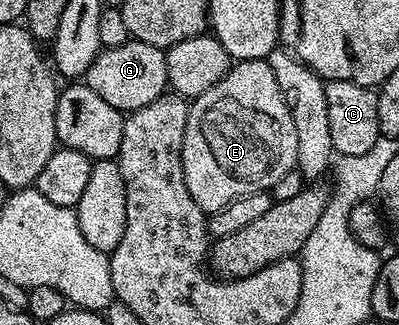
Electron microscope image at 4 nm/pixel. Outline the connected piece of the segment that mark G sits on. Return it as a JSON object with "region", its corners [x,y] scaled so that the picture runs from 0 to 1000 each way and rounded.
{"region":[[[338,123],[296,148],[253,151],[236,197],[226,197],[216,262],[246,283],[246,295],[256,295],[276,332],[296,332],[303,345],[366,332],[366,320],[386,320],[386,308],[409,302],[424,274],[411,172],[414,157]]]}

